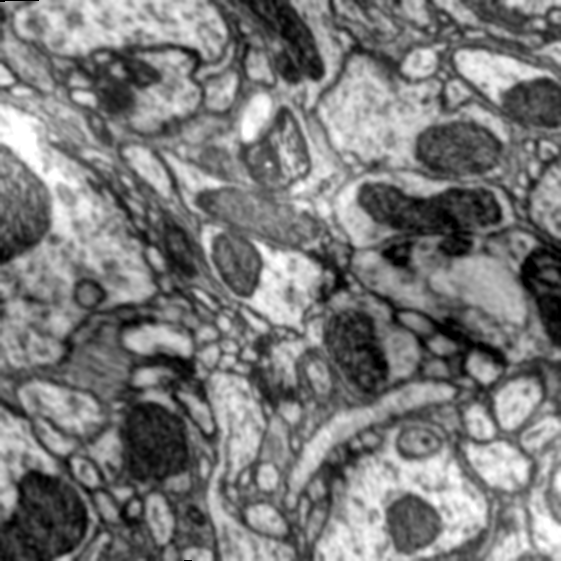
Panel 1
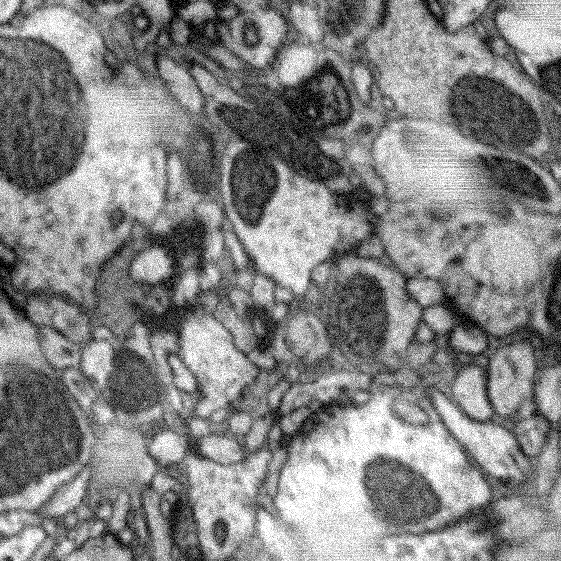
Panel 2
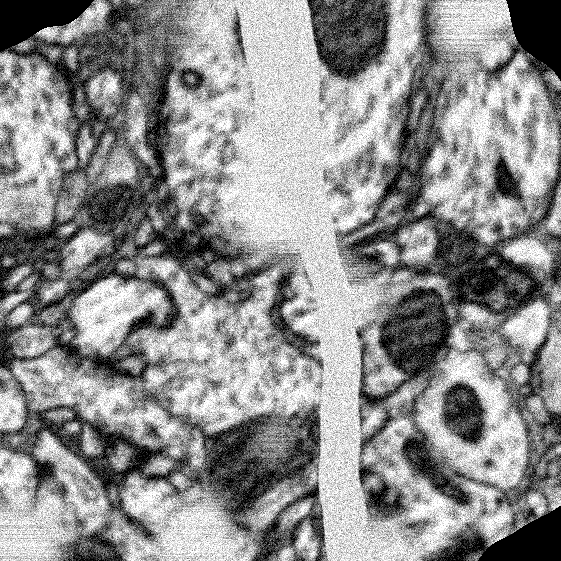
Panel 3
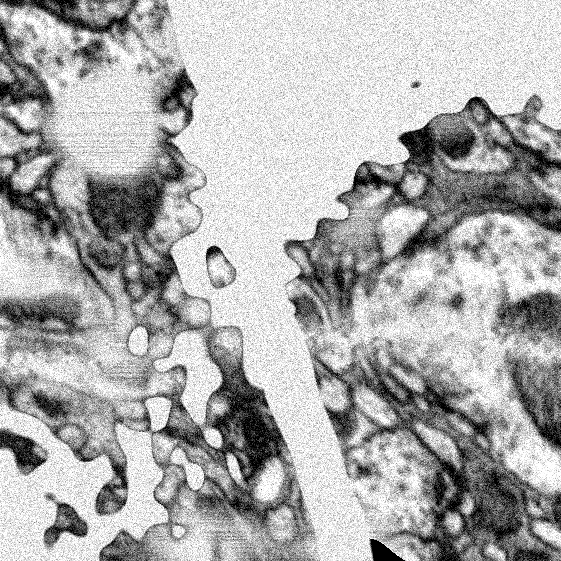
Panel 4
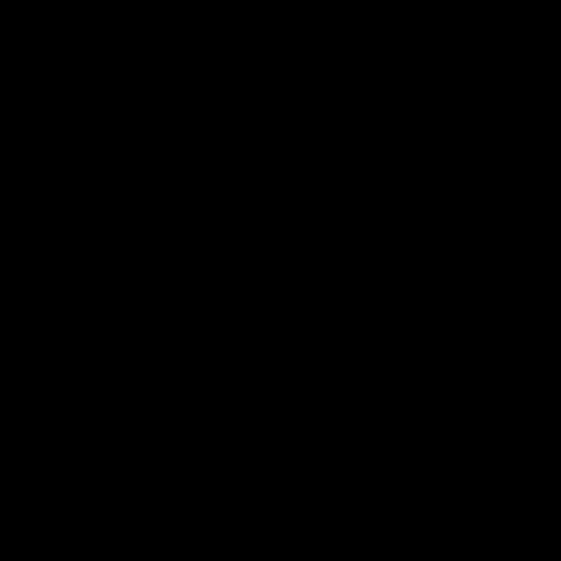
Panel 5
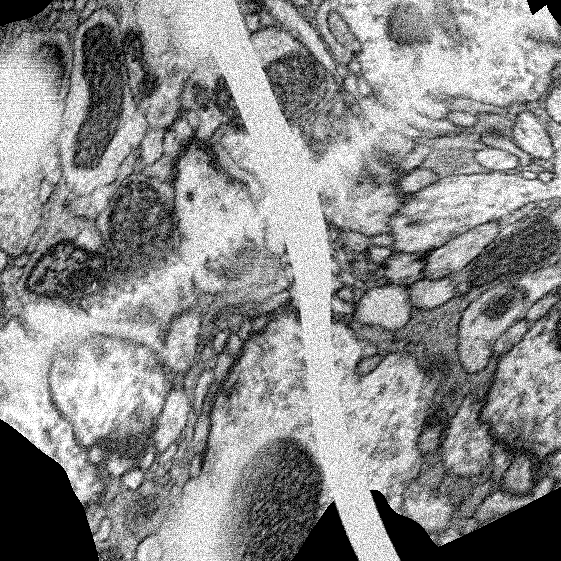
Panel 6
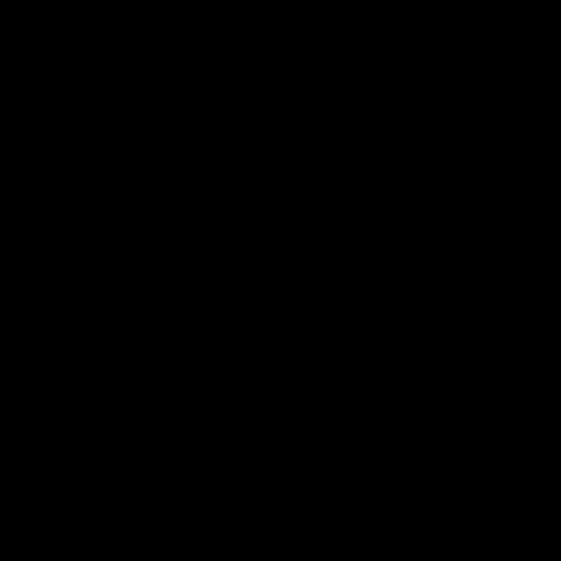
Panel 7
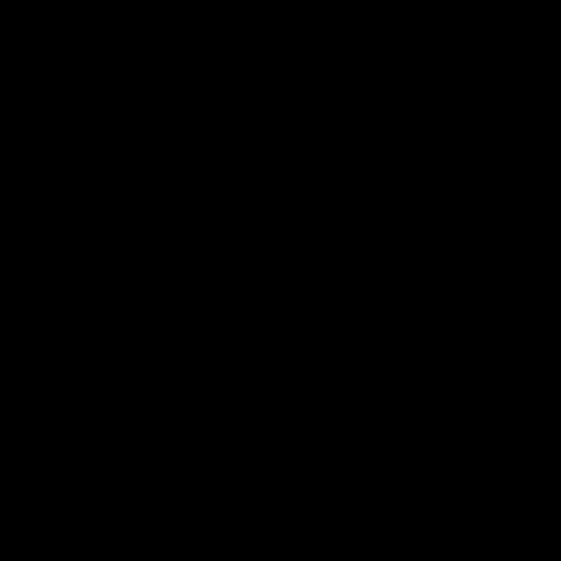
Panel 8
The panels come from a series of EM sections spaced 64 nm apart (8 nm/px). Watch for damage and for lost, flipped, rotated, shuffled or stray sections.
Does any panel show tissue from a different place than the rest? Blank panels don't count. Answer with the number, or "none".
none

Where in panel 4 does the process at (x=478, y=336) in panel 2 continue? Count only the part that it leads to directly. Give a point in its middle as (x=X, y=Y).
(x=3, y=168)

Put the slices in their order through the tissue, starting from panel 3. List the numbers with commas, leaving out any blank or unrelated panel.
3, 4, 6, 1, 2

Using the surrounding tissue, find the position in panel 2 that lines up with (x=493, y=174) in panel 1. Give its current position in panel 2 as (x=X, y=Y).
(x=532, y=146)

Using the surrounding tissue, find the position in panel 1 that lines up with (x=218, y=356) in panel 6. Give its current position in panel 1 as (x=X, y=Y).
(x=133, y=191)

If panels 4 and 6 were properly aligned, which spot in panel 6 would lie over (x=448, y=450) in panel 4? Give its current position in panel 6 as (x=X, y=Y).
(x=170, y=429)

